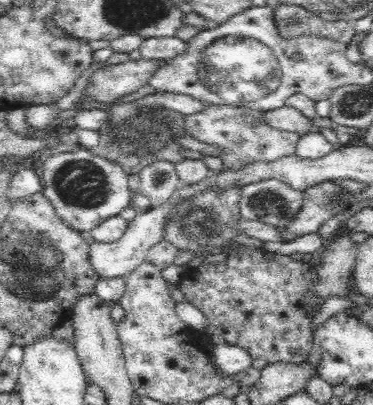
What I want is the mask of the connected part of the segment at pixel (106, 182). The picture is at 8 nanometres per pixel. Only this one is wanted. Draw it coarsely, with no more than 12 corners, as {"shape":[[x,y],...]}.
{"shape":[[82,148],[44,161],[43,195],[87,235],[133,204],[124,167]]}

